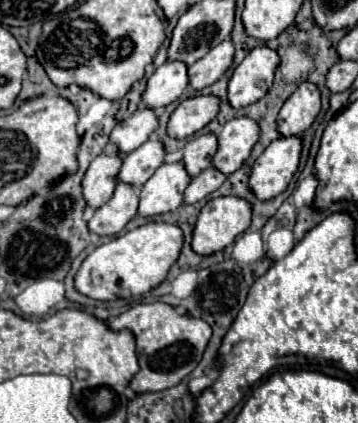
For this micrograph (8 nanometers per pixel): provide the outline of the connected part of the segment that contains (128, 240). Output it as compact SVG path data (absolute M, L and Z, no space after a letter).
M148 222L146 226L112 238L88 254L74 276L74 288L92 300L114 300L114 296L118 296L118 292L124 288L128 288L132 296L150 292L166 278L170 266L178 260L182 242L184 238L178 226Z

